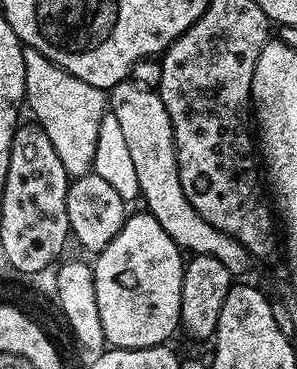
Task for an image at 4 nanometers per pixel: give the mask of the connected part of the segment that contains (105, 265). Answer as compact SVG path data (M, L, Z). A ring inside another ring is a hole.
M147 211L133 212L129 216L122 231L110 239L103 251L95 254L92 265L99 318L109 346L117 349L145 349L163 345L169 340L168 336L180 325L185 264L185 254L176 246L174 239L162 231L162 223L158 223L158 219L154 219Z

